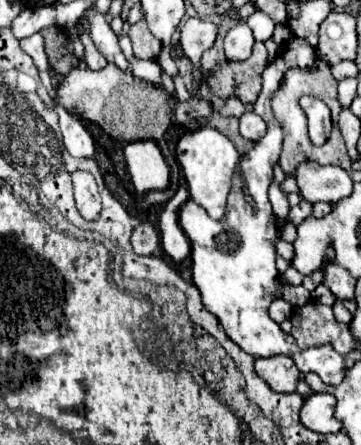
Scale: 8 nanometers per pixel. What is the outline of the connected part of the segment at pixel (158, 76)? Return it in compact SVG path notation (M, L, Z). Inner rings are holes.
M140 59L132 61L132 75L146 81L146 83L162 87L162 73L164 71L158 65L158 61L140 61Z

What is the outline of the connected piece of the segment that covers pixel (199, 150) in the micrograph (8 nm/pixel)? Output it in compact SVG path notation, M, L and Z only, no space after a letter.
M202 127L198 131L188 131L180 137L176 145L176 157L178 163L182 165L190 199L202 205L212 219L216 221L224 219L226 199L232 191L232 177L238 171L238 163L240 163L240 153L234 147L234 143L228 137L224 137L220 131L212 127Z

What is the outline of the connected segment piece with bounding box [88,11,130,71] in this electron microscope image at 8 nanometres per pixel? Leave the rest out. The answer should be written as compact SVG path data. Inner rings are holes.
M90 11L88 13L88 23L90 23L90 35L92 35L92 41L94 41L96 49L106 57L108 63L114 63L122 71L128 71L130 65L126 63L124 53L118 45L118 37L110 29L110 25L106 23L104 15L98 13L98 11Z

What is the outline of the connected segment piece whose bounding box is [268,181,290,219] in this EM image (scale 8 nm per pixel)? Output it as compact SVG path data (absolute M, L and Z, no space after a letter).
M272 181L272 183L270 183L268 197L270 197L270 203L272 203L272 209L274 209L274 213L276 213L278 217L286 219L286 215L288 215L288 209L290 209L290 207L288 207L286 195L280 191L280 187L278 187L278 183L276 183L276 181Z

